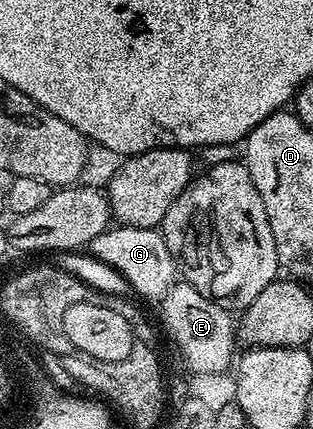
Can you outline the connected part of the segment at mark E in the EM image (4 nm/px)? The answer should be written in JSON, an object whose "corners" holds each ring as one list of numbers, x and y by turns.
{"corners":[[174,282,165,295,159,300,161,305,161,320,165,323,165,328,169,331,171,339,177,343,179,351,185,355,185,360,190,364,194,373,214,372,228,373,231,365,235,360,235,352,233,356,233,336,235,340,235,320,231,315,228,307,222,306,216,300,208,300,203,298,203,294,199,294,199,290,195,290,195,286,184,282]]}

